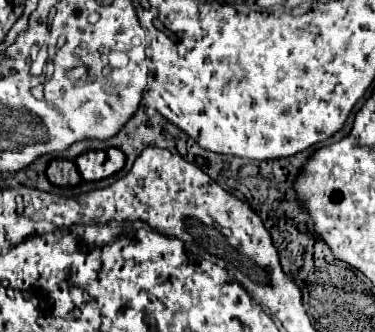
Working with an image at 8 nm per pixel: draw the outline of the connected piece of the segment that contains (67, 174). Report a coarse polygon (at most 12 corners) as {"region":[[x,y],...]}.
{"region":[[52,160],[46,176],[56,186],[80,182],[72,160]]}

